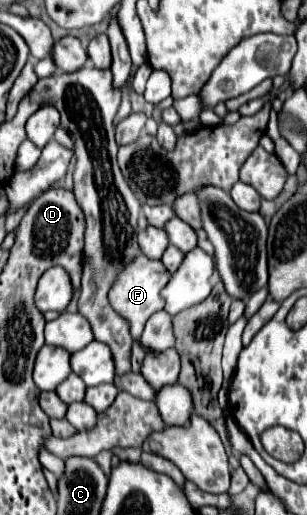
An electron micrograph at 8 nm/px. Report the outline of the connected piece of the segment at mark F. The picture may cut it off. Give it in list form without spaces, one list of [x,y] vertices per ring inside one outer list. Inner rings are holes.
[[[137,254],[131,262],[127,262],[127,266],[123,266],[123,270],[115,276],[115,282],[109,290],[109,302],[113,306],[113,310],[125,318],[129,322],[129,330],[131,336],[135,340],[141,338],[141,332],[145,328],[145,322],[159,310],[163,310],[165,302],[161,298],[161,288],[169,282],[171,274],[165,270],[165,266],[161,264],[161,260],[149,260],[143,254]]]

